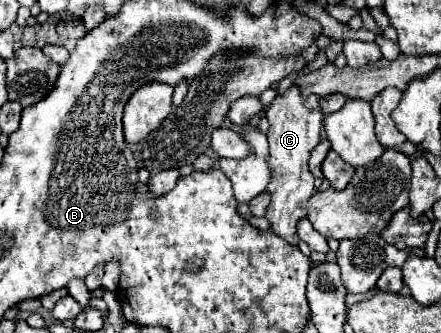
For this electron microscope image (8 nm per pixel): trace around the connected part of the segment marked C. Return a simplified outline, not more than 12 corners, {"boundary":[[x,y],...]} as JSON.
{"boundary":[[291,85],[269,119],[271,231],[297,245],[313,195],[319,97]]}

